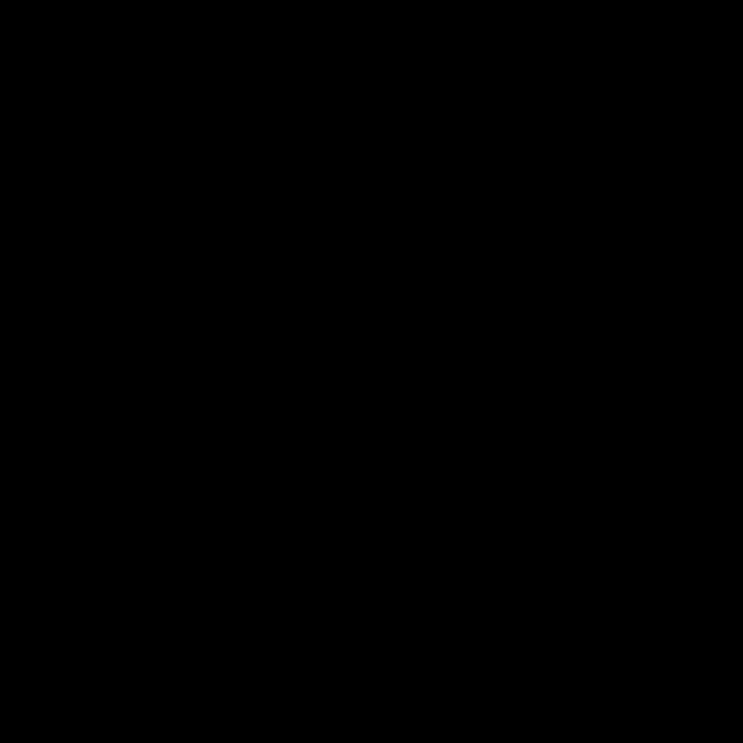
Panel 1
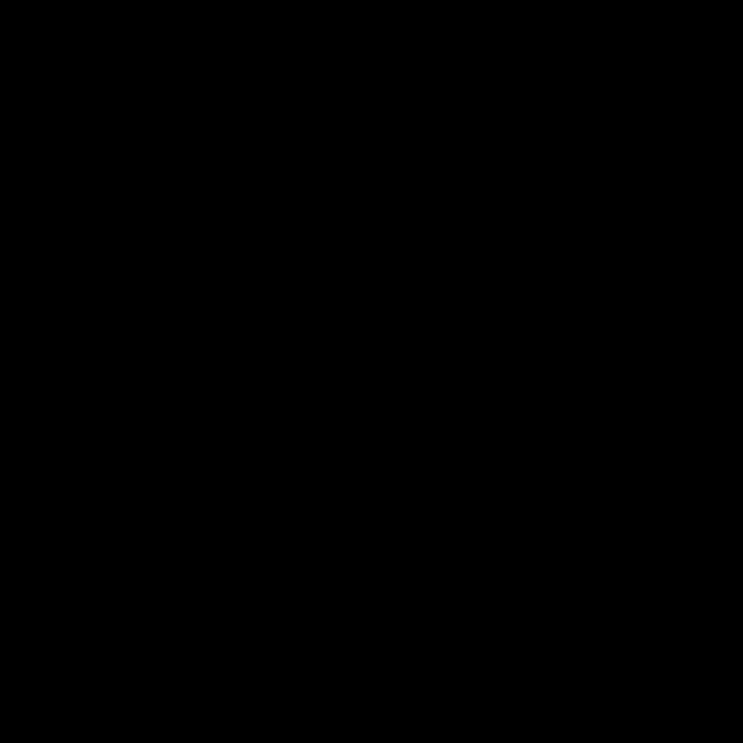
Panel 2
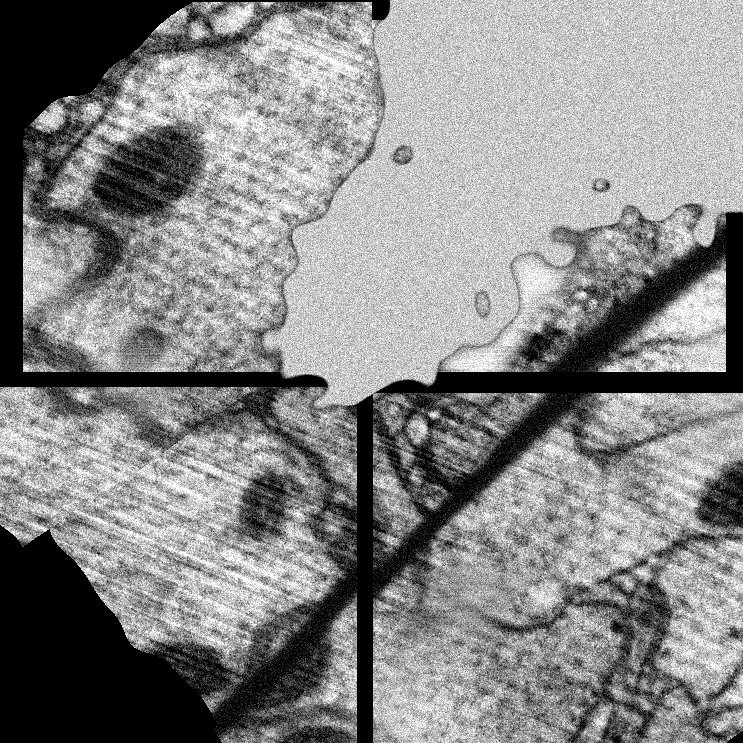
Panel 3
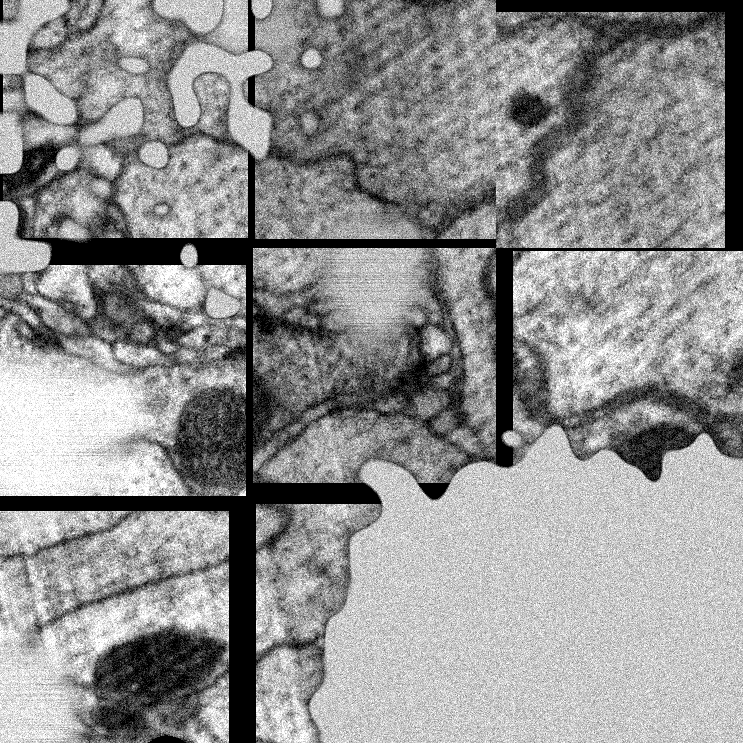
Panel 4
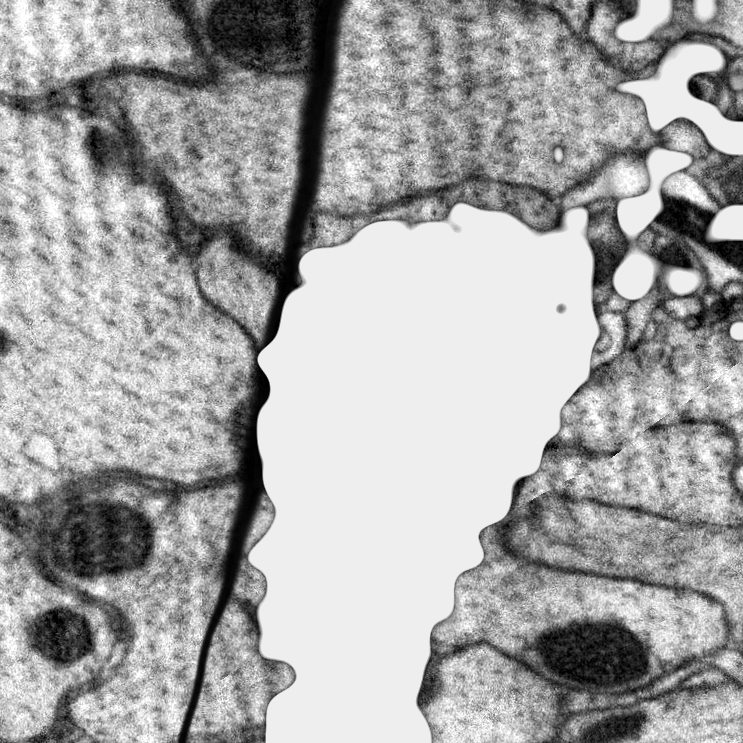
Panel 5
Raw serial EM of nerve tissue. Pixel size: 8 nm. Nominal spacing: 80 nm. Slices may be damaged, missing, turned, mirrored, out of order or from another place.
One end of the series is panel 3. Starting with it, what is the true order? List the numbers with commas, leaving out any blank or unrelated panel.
3, 4, 5

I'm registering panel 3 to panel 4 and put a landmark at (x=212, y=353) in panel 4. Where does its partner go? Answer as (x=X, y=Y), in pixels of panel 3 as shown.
(x=569, y=323)

